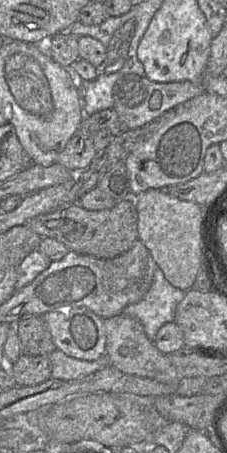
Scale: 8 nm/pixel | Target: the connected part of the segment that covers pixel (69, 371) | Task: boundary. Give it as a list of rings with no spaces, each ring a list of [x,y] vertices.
[[[58,349],[49,355],[49,359],[52,365],[51,378],[64,381],[86,377],[110,365],[107,358],[95,361],[79,360]]]

